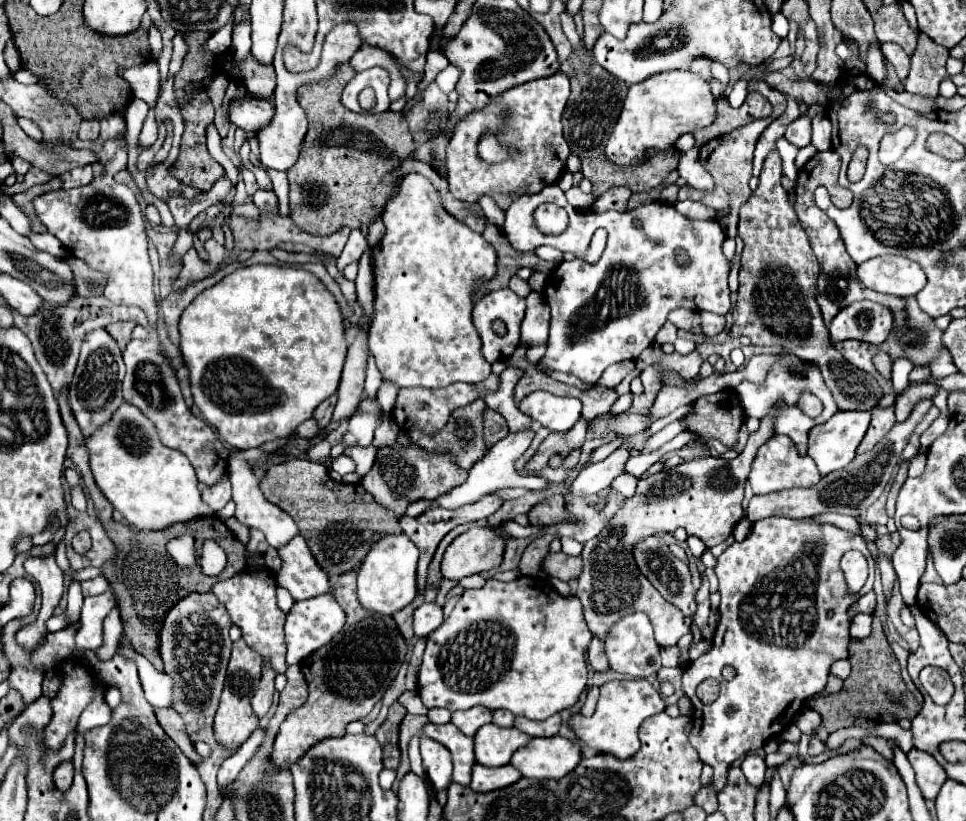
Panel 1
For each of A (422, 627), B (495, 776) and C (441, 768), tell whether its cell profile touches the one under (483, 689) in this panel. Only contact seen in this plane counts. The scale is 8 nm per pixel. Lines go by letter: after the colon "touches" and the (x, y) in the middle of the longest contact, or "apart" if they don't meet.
A: touches (435, 629)
B: apart
C: apart

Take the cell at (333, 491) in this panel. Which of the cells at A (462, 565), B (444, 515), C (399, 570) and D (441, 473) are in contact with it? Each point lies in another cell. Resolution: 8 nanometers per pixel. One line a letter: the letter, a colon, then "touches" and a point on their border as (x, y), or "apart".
A: apart
B: touches (399, 524)
C: touches (373, 543)
D: touches (378, 501)

